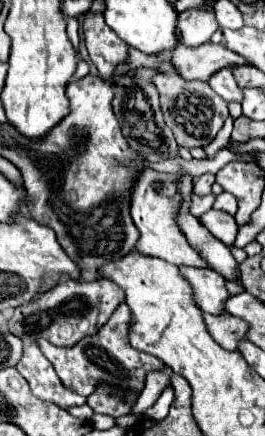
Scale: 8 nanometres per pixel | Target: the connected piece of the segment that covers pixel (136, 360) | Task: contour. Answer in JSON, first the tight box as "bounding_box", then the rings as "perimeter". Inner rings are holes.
{"bounding_box":[37,304,165,396],"perimeter":[[[121,304],[115,310],[115,314],[111,316],[111,320],[97,334],[83,338],[73,348],[59,348],[47,340],[37,340],[37,342],[39,342],[45,358],[53,364],[53,368],[61,376],[63,384],[73,388],[77,394],[91,396],[91,392],[95,392],[95,388],[99,384],[109,384],[111,392],[115,392],[115,390],[127,392],[129,390],[129,392],[137,392],[137,396],[139,396],[145,386],[145,376],[149,372],[163,370],[165,364],[155,356],[149,356],[149,354],[143,354],[143,352],[131,348],[131,344],[127,340],[127,328],[131,328],[131,310],[127,308],[127,304]]]}

